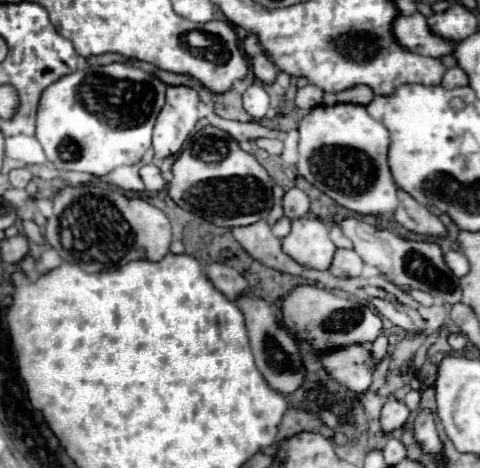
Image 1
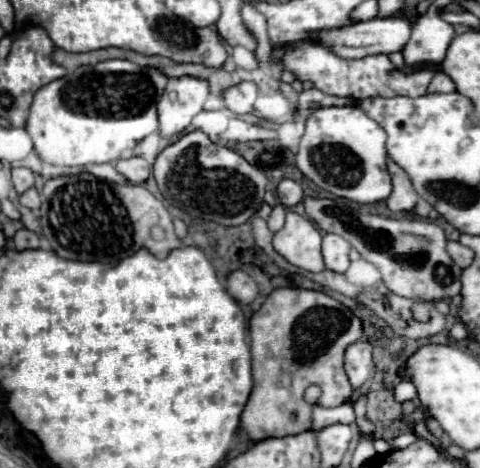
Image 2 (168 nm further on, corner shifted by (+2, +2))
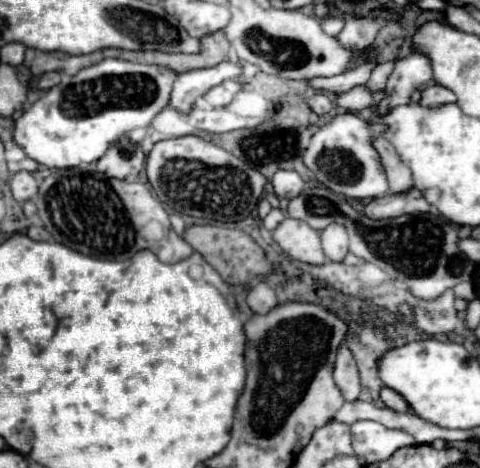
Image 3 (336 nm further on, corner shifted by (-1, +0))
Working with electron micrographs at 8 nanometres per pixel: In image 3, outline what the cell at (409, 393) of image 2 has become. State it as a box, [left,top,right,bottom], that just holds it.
[380,389,410,413]

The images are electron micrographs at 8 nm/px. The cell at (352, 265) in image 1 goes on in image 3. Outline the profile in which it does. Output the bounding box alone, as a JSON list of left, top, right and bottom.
[322,223,348,261]

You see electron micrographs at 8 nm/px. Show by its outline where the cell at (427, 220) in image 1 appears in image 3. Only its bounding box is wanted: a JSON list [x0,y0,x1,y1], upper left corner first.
[376,137,414,195]

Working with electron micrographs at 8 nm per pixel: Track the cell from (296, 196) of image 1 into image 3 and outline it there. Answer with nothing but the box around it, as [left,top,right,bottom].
[272,169,304,199]

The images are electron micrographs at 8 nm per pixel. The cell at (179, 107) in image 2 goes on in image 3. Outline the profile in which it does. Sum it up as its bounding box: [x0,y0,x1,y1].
[170,61,242,115]

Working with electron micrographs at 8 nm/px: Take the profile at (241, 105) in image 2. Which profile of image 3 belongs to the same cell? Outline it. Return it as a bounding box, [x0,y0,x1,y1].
[204,81,242,107]

